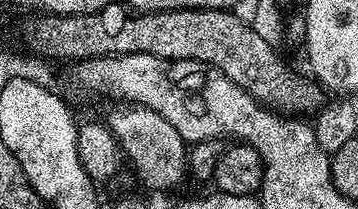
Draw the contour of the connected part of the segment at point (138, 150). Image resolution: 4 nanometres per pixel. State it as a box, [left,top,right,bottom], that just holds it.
[106,103,190,189]

